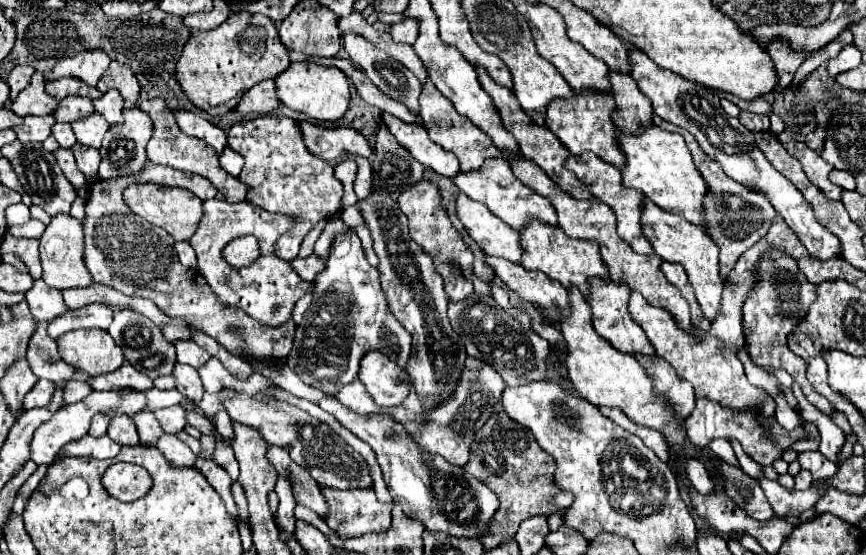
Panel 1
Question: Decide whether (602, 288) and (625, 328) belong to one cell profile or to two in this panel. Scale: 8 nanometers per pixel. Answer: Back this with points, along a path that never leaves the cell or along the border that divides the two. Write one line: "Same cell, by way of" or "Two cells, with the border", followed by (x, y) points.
Same cell, by way of (615, 314)

